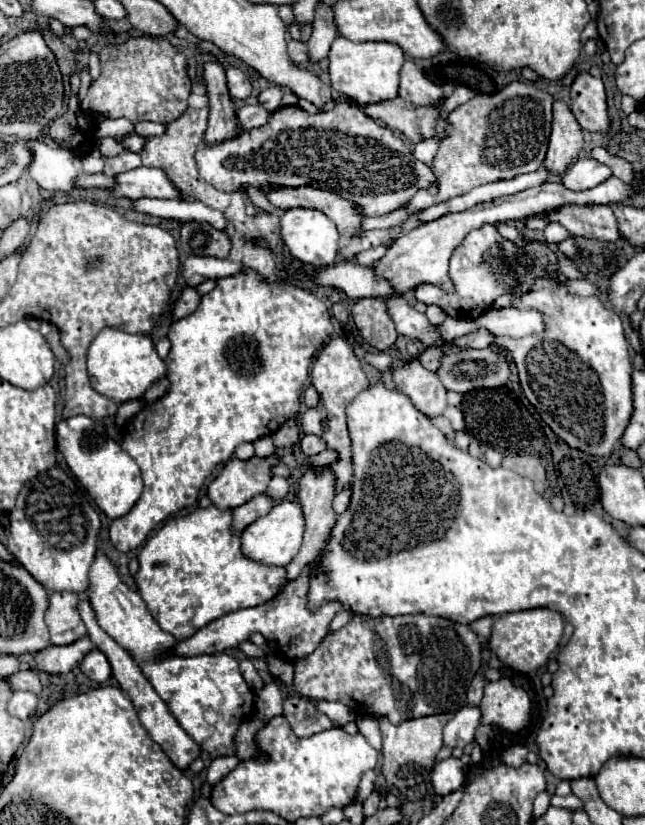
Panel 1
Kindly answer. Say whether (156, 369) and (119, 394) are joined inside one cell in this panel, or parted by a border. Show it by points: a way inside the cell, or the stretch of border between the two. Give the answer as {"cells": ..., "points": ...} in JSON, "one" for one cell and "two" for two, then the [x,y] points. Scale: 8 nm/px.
{"cells":"one","points":[[131,393]]}

